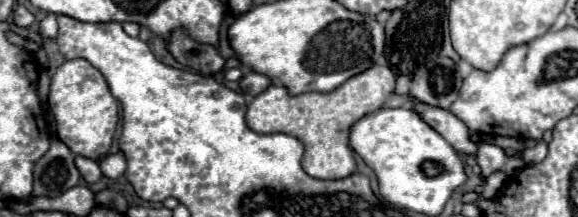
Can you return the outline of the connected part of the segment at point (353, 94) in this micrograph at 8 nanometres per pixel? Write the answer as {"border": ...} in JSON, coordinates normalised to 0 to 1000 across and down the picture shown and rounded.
{"border":[[[649,300],[600,364],[573,429],[524,429],[503,447],[490,392],[469,392],[427,493],[427,576],[445,613],[493,613],[528,668],[524,779],[545,825],[593,825],[614,788],[611,696],[604,687],[604,594],[614,558],[659,502],[680,429],[683,346],[673,309]]]}

